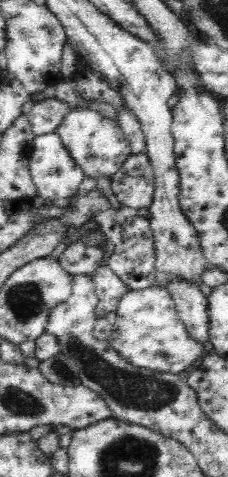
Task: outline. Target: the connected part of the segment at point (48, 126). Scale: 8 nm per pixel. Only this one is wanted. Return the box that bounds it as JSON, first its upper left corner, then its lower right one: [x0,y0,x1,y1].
[27,99,71,135]

